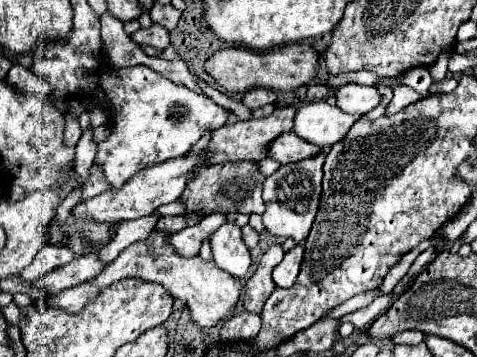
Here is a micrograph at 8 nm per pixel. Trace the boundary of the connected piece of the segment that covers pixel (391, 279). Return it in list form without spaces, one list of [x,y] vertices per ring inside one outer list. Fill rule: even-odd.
[[[427,239],[421,242],[418,246],[412,249],[409,253],[404,255],[399,263],[393,266],[387,273],[383,283],[381,284],[379,290],[380,295],[385,295],[390,293],[398,282],[407,274],[410,266],[413,264],[415,259],[433,245],[433,239]]]

